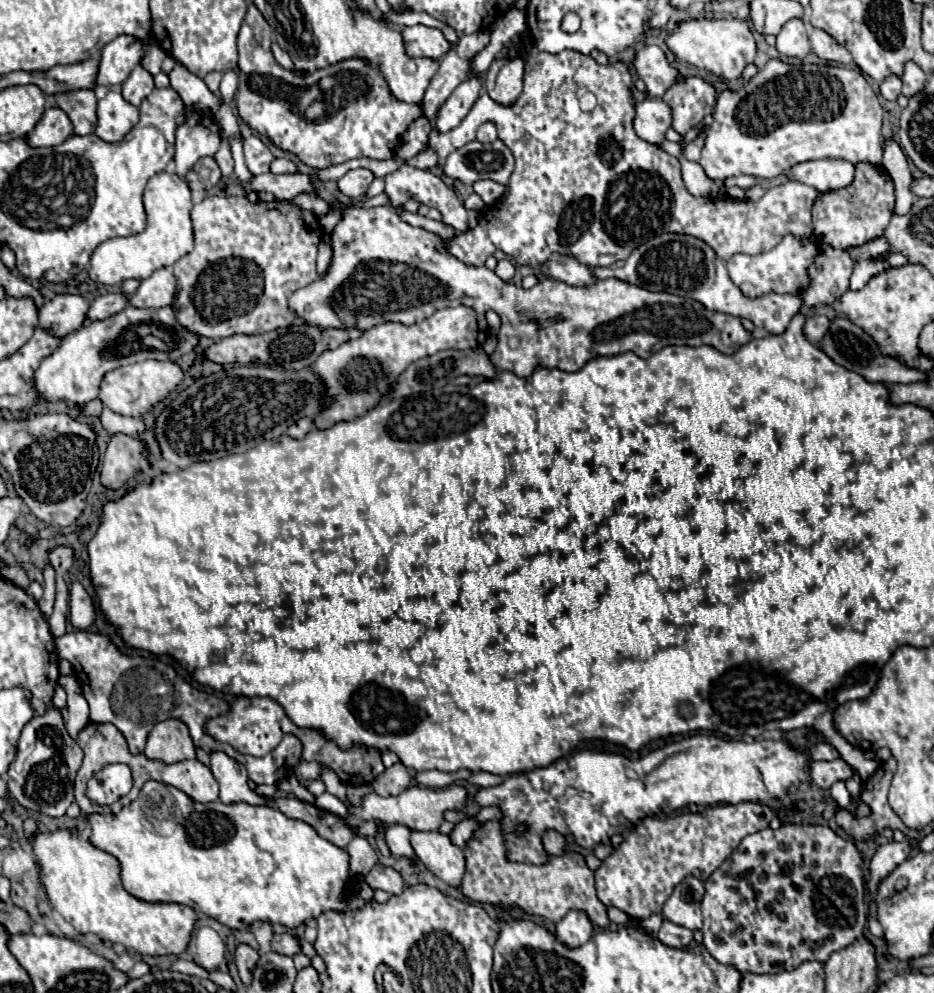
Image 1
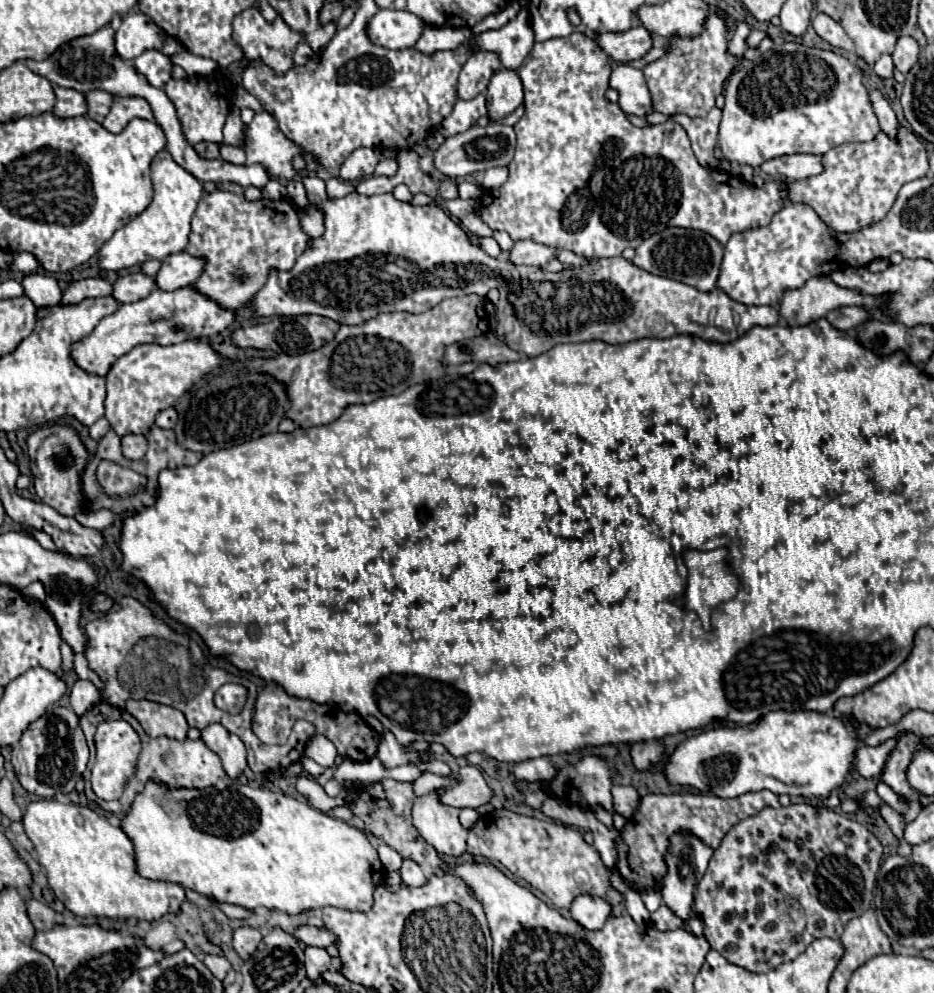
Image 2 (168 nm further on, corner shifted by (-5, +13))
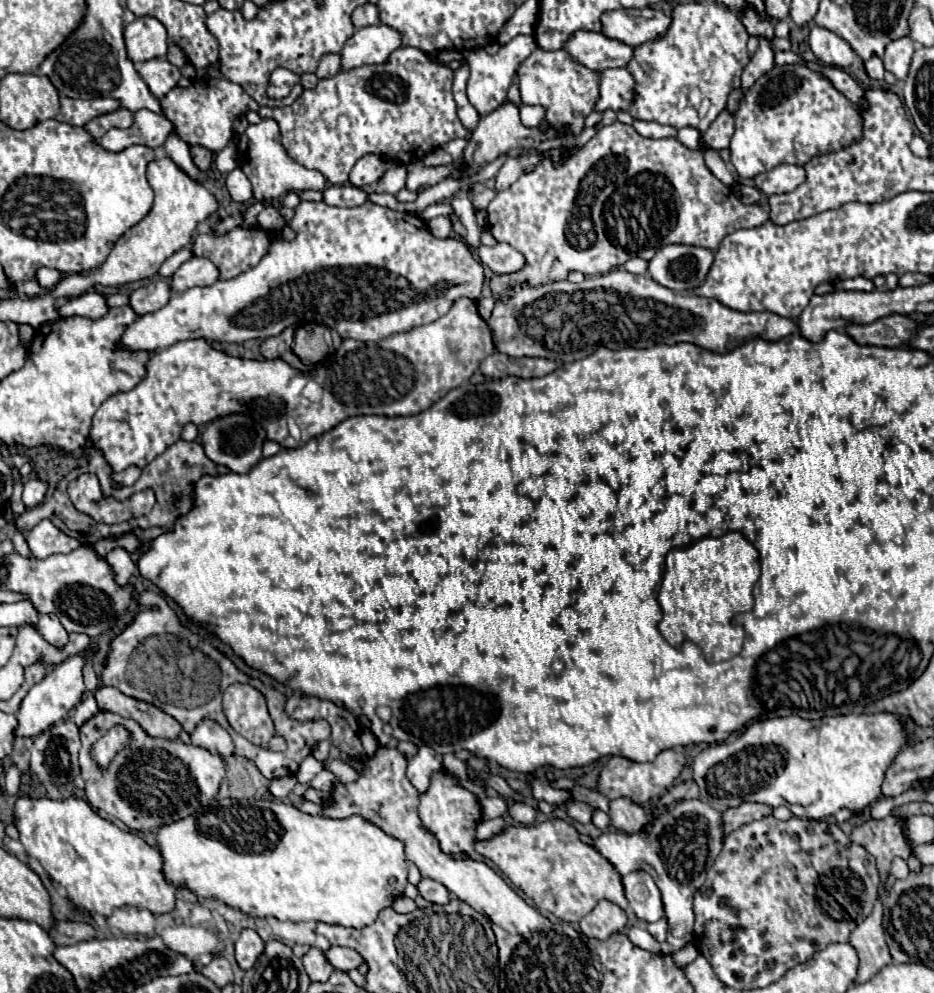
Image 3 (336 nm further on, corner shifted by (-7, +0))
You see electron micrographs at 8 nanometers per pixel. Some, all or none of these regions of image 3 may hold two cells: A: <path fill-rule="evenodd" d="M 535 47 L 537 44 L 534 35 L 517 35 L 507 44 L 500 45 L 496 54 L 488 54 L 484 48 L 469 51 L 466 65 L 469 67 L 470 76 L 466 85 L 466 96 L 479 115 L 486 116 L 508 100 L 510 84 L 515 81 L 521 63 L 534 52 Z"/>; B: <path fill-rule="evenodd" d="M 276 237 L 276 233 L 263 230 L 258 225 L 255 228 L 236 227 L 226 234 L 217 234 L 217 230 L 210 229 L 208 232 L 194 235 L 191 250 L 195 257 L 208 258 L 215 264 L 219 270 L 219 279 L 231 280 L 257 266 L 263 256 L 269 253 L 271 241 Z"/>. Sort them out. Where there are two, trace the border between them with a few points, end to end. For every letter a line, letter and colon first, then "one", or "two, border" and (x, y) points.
A: one
B: one

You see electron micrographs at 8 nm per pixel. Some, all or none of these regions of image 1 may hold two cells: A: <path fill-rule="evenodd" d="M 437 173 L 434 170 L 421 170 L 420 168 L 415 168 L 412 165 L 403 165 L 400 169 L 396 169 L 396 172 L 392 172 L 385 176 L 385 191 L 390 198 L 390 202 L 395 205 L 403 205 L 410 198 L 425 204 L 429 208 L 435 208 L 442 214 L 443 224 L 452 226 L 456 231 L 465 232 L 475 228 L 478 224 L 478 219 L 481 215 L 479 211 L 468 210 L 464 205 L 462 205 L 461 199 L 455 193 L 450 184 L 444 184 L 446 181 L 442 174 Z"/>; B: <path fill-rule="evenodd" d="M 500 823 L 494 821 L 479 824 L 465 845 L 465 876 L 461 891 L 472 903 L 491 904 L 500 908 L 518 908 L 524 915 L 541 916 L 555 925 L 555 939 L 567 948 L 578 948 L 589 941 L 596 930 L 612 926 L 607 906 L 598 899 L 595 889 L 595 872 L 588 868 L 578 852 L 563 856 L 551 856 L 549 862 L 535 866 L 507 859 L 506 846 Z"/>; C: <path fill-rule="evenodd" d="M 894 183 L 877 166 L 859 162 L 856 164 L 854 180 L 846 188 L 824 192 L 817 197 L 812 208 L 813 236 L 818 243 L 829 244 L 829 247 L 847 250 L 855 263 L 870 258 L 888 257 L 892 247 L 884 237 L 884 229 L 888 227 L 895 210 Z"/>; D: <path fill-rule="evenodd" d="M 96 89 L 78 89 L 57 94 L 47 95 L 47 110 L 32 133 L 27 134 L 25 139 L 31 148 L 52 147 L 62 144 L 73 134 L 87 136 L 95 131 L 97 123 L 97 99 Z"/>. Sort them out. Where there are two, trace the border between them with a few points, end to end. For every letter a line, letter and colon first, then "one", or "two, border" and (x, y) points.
A: one
B: two, border (554, 924), (569, 910), (575, 909), (581, 910), (587, 916), (595, 930)
C: two, border (883, 235), (864, 243), (846, 249)
D: two, border (47, 107), (59, 107), (67, 115), (73, 133)

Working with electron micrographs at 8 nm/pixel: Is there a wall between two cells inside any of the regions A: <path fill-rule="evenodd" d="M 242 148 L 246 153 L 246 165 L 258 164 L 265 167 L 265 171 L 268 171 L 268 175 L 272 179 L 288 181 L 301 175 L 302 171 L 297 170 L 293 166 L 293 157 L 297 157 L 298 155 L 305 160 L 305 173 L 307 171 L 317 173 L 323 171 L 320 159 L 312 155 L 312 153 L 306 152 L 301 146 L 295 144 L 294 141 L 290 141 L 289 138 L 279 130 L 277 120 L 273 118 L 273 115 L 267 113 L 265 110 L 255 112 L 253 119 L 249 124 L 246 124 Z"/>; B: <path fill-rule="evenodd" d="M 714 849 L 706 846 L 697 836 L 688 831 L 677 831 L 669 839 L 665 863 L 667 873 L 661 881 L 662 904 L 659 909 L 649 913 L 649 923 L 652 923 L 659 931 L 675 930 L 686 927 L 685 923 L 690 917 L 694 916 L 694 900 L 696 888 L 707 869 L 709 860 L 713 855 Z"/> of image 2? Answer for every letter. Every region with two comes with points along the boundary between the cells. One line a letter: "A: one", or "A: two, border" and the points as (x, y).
A: one
B: two, border (662, 903), (674, 913), (685, 922)

